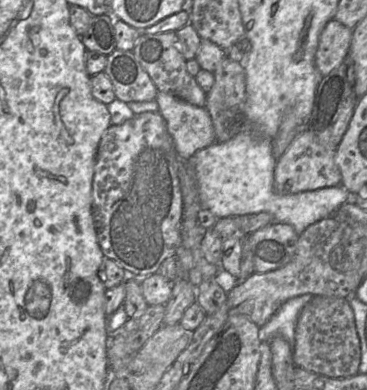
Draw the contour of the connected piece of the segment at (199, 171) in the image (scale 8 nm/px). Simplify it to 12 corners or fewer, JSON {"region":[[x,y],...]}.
{"region":[[246,120],[186,161],[202,209],[266,212],[298,235],[351,199],[343,185],[274,189],[271,139]]}

